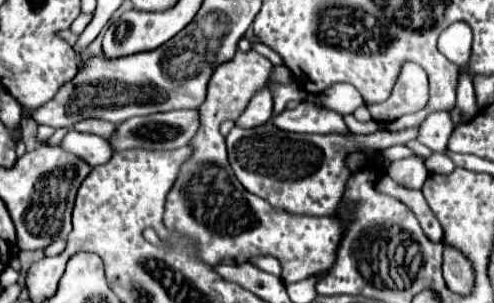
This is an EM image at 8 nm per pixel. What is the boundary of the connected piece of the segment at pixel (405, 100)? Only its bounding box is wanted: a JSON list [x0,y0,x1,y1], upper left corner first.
[370,61,428,123]

